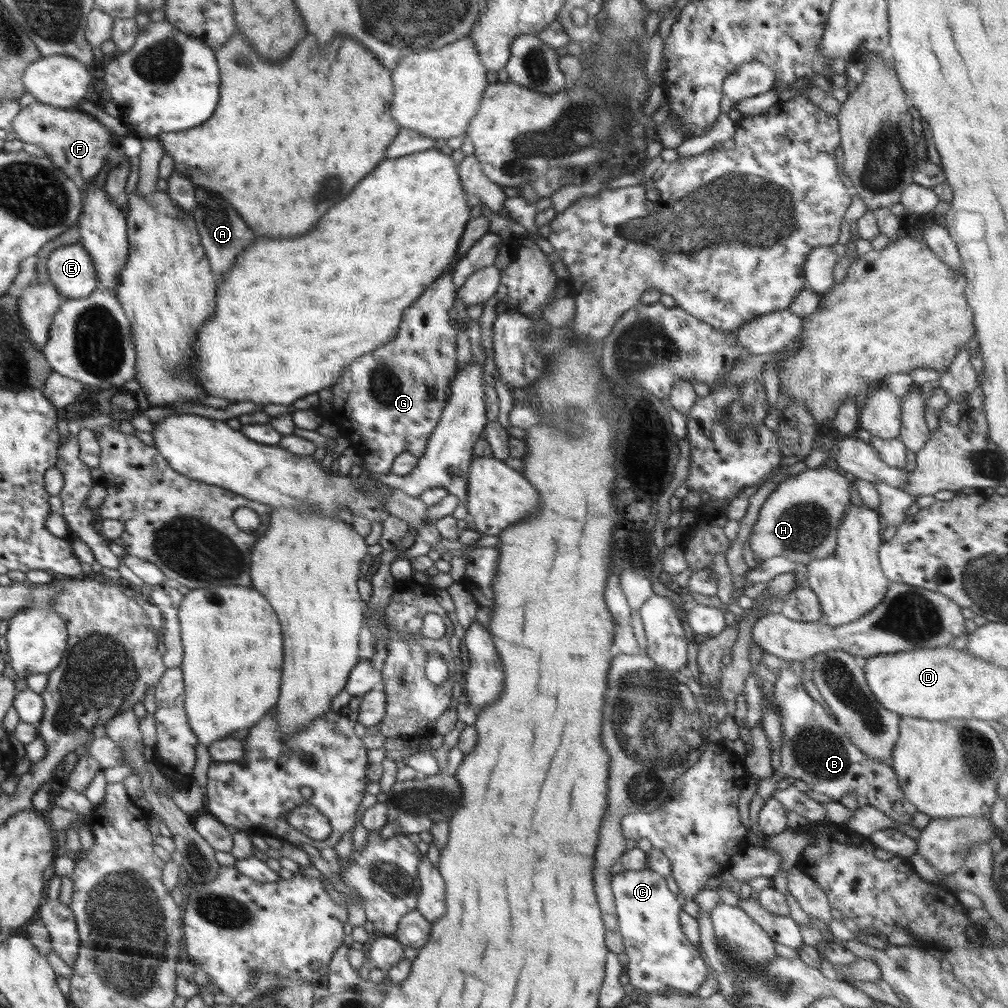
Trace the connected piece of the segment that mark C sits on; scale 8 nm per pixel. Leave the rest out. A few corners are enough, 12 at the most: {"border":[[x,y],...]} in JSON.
{"border":[[650,868],[611,876],[636,990],[695,994],[704,960]]}

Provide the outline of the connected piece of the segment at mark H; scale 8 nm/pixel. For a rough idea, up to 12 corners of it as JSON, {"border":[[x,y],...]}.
{"border":[[826,465],[781,482],[748,537],[805,570],[836,547],[850,481]]}

